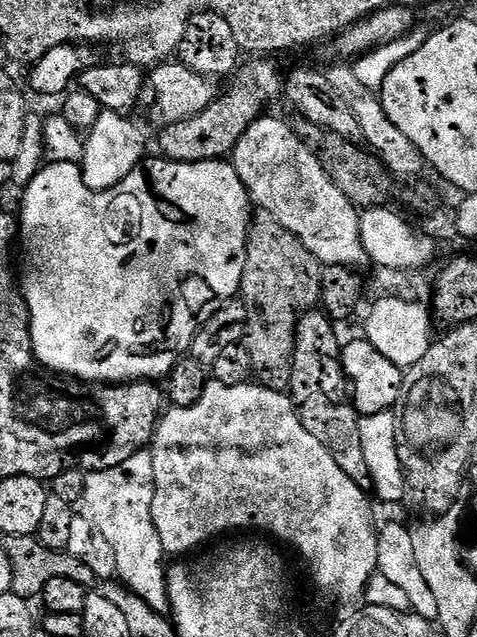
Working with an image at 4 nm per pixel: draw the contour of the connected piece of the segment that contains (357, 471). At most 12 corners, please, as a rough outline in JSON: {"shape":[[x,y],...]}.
{"shape":[[297,324],[288,395],[315,439],[372,490],[338,326]]}

